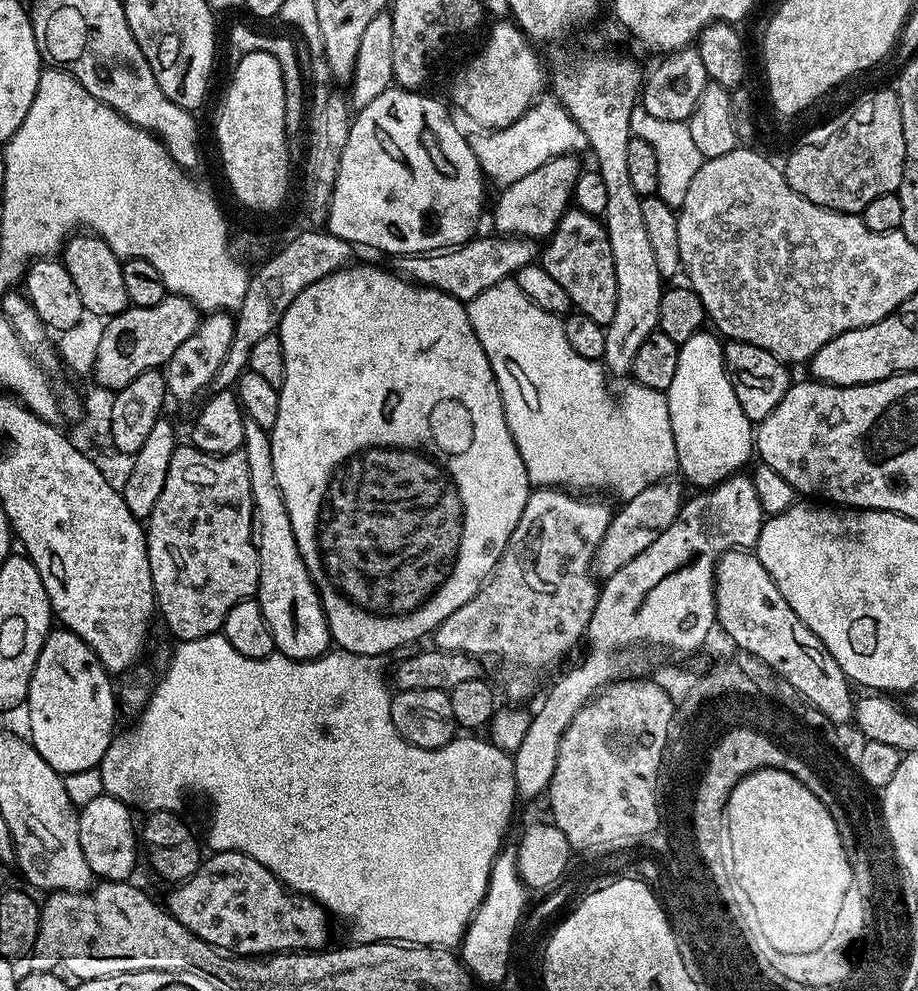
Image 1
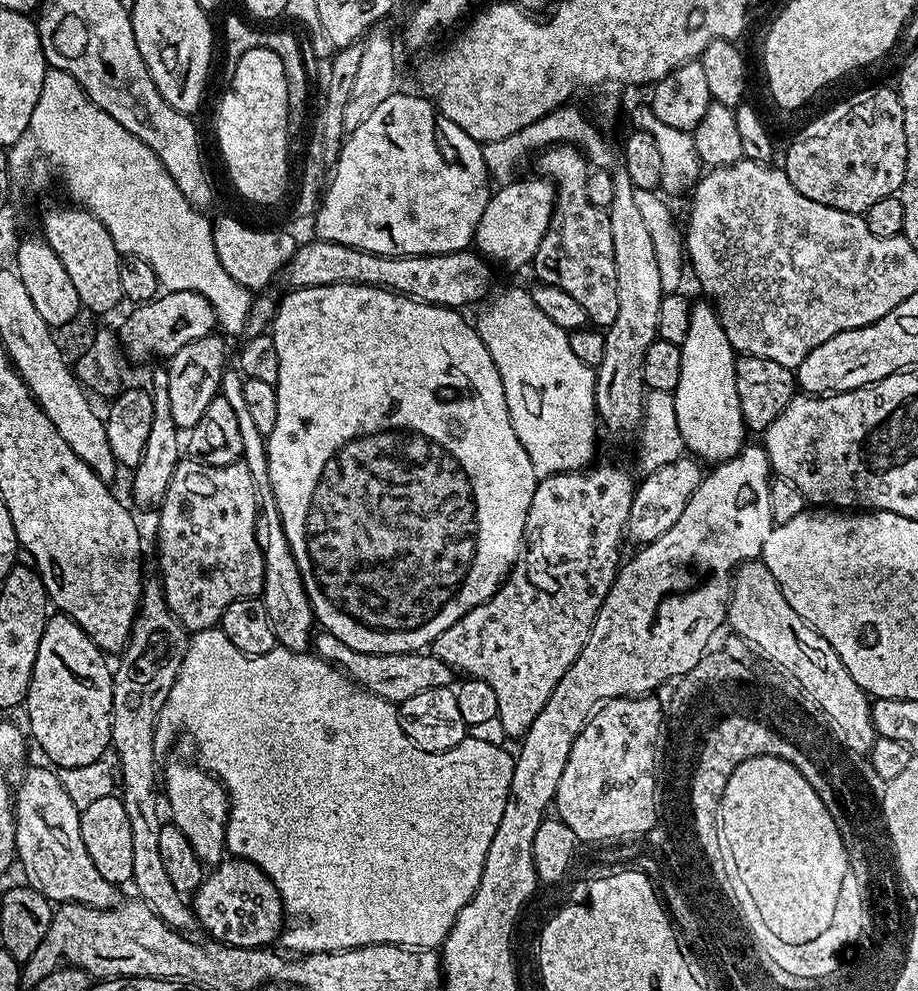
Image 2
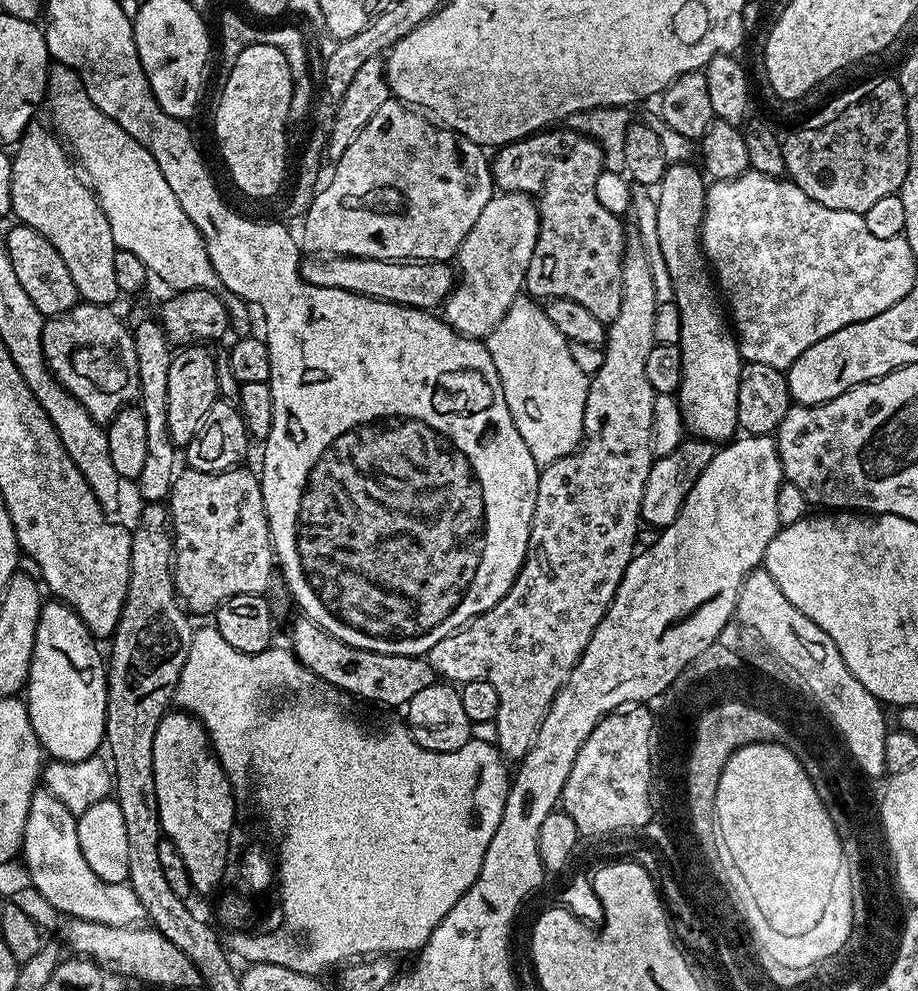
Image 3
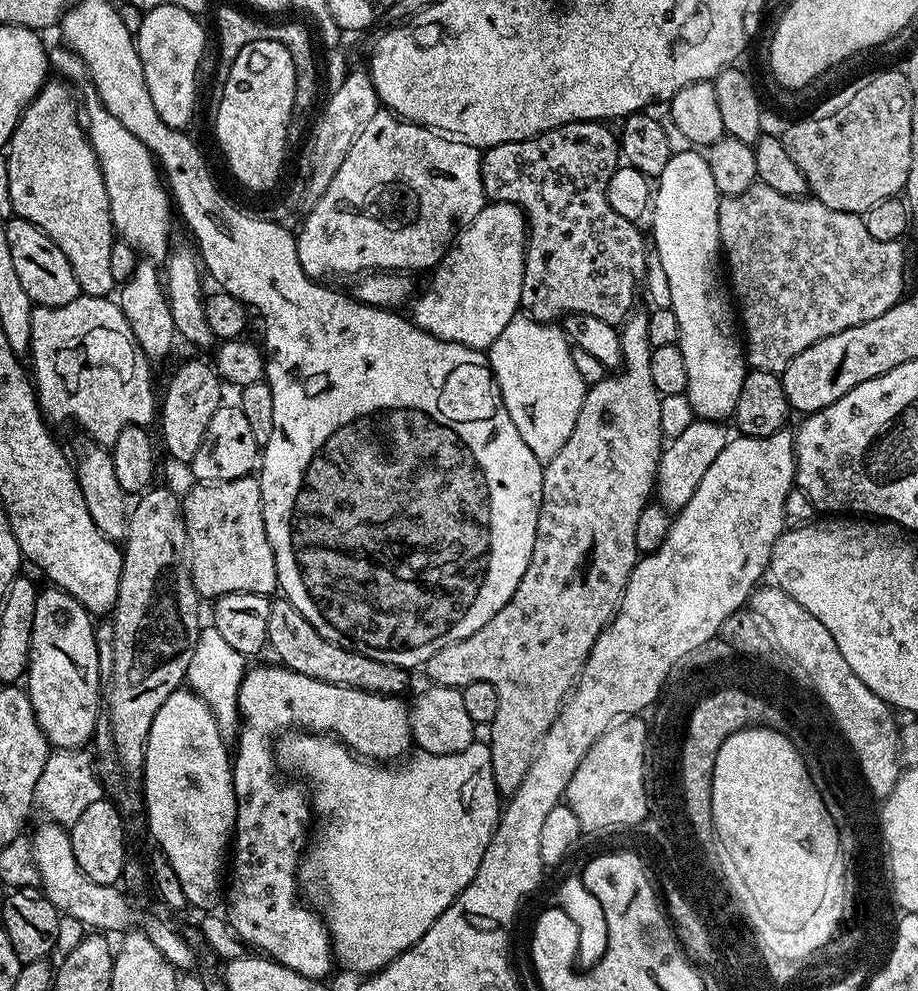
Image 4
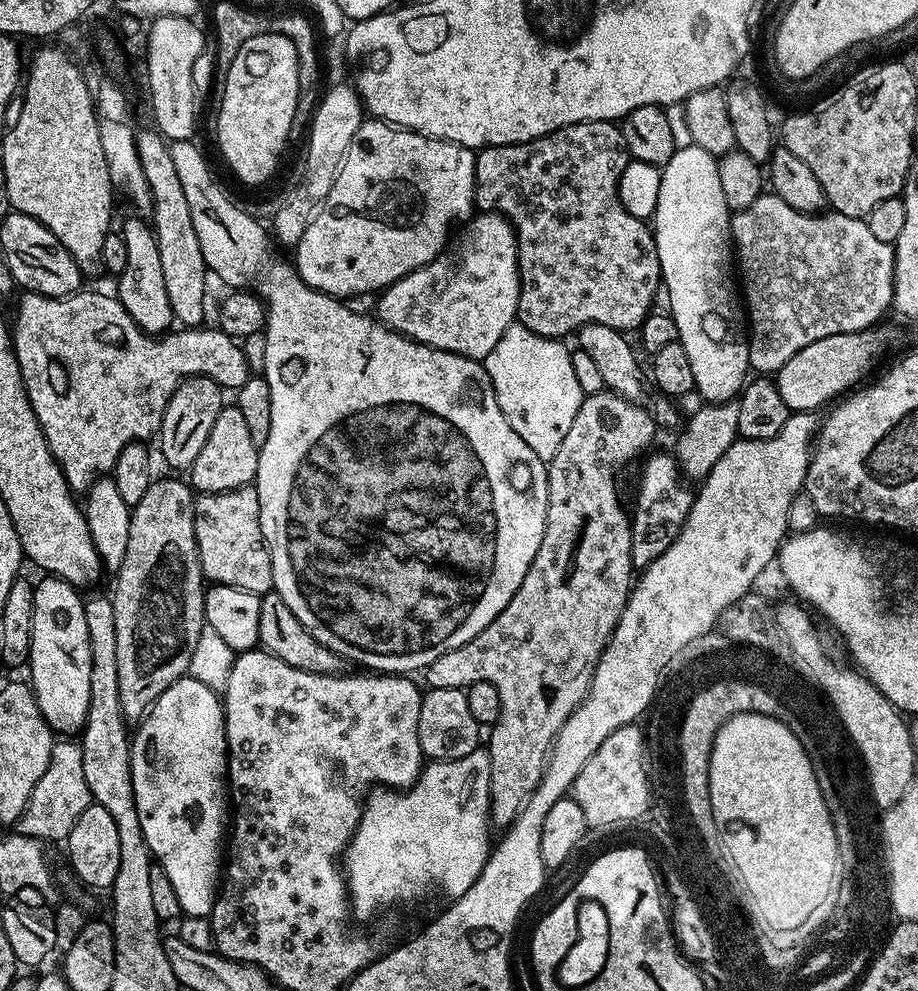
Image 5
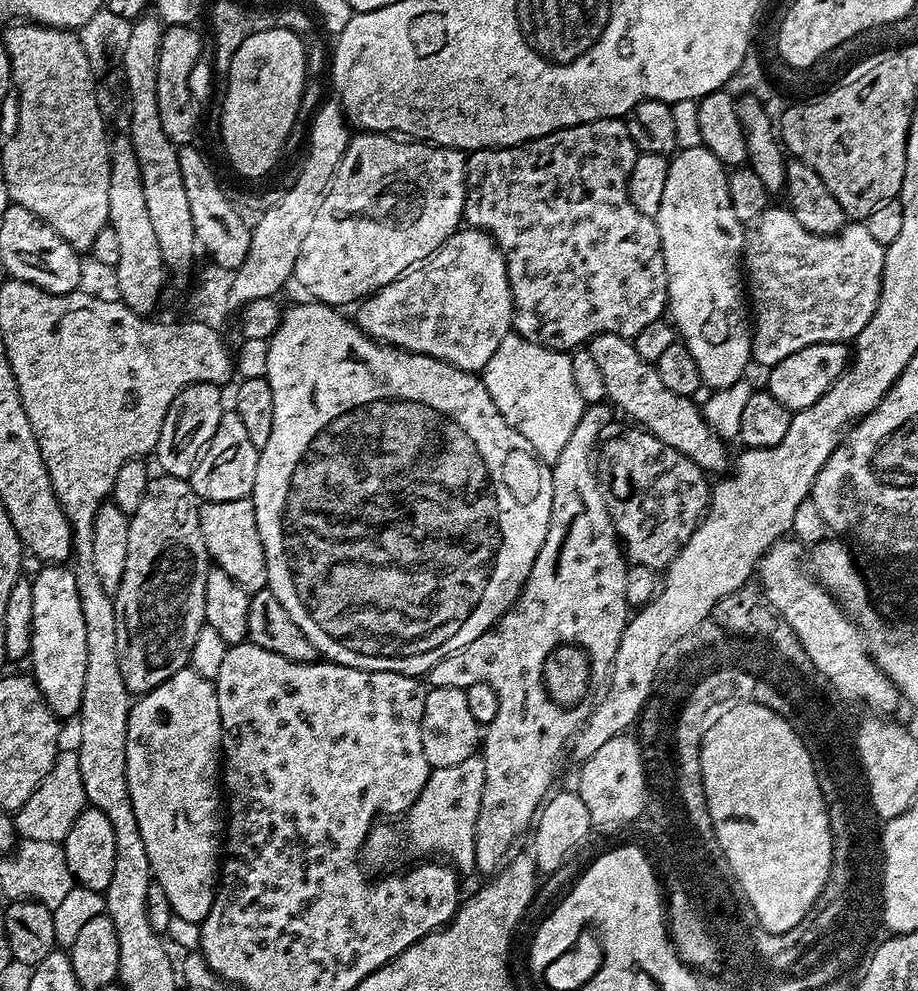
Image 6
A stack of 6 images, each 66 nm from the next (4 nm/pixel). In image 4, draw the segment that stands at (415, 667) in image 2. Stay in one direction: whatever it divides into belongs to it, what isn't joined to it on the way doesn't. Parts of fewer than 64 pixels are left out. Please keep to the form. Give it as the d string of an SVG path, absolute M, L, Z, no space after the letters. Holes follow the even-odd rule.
M276 599L270 603L266 634L270 652L280 659L277 661L283 667L289 668L291 672L306 674L306 678L318 678L318 682L330 682L334 686L366 690L383 696L400 696L407 690L409 669L366 658L366 654L358 654L330 642L330 638L322 638L322 634L318 634L318 630L314 630L314 626L310 626L310 622L302 618L302 614L298 614L298 610L289 600Z

